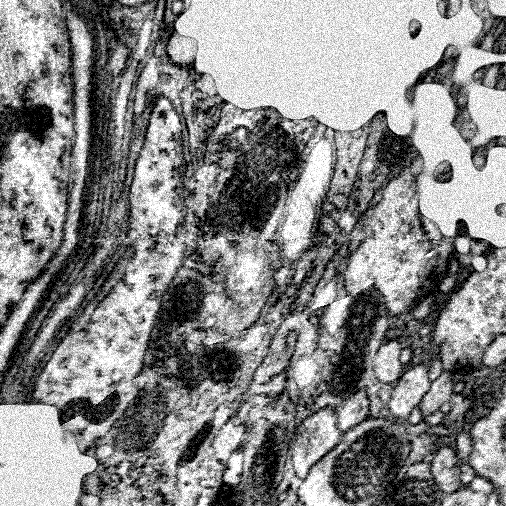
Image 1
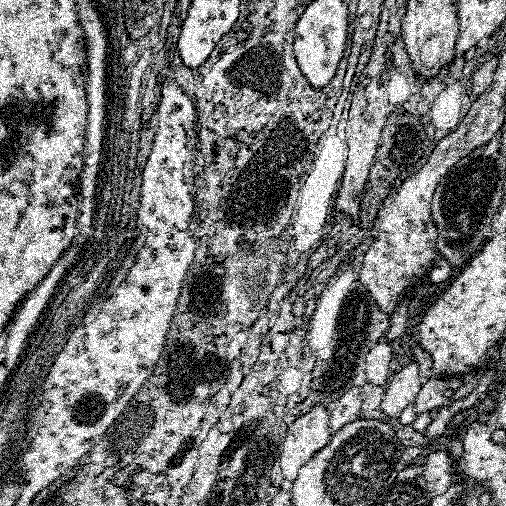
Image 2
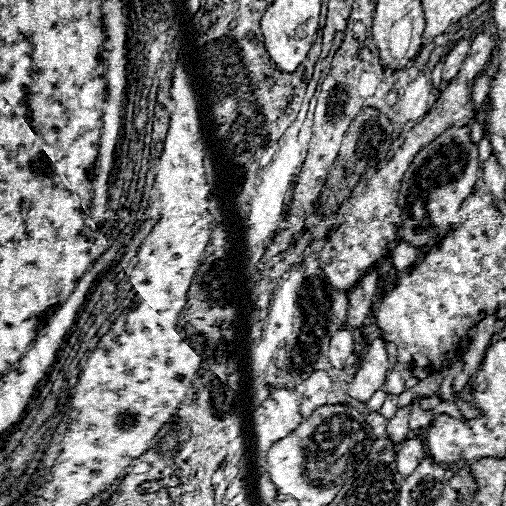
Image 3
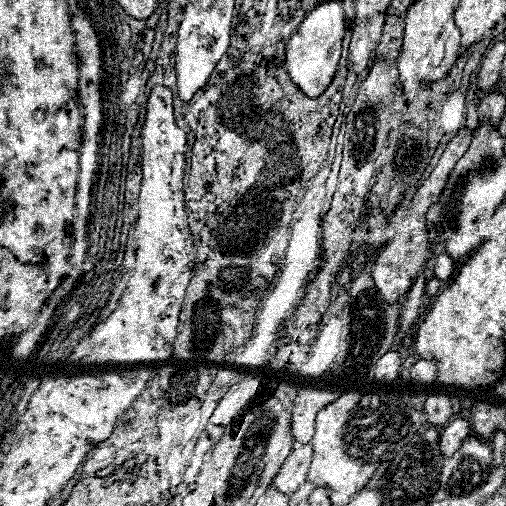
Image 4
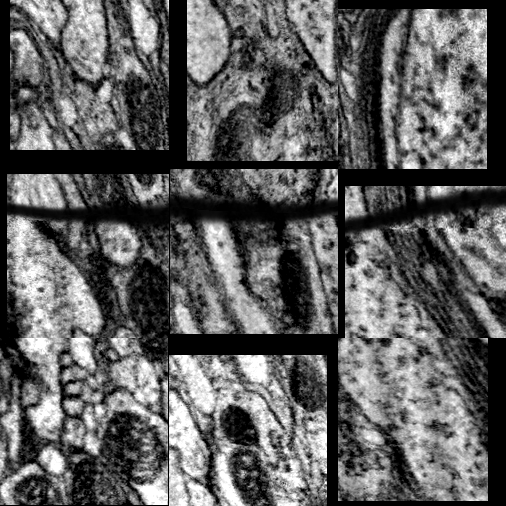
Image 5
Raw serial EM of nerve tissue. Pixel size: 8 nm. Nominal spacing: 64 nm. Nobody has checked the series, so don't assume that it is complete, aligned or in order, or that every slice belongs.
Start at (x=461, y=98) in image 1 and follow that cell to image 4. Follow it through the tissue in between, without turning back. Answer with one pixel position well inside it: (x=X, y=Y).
(x=490, y=72)

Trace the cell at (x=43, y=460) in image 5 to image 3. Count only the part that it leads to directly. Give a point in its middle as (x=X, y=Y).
(x=409, y=459)

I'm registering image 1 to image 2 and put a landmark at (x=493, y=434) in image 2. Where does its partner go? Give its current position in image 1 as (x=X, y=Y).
(x=505, y=428)

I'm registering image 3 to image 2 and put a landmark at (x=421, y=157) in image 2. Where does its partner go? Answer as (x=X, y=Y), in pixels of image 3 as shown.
(x=388, y=146)

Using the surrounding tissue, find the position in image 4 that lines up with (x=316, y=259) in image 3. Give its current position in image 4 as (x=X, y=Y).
(x=364, y=276)

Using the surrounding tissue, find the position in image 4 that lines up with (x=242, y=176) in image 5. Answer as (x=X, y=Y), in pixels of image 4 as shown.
(x=255, y=178)

